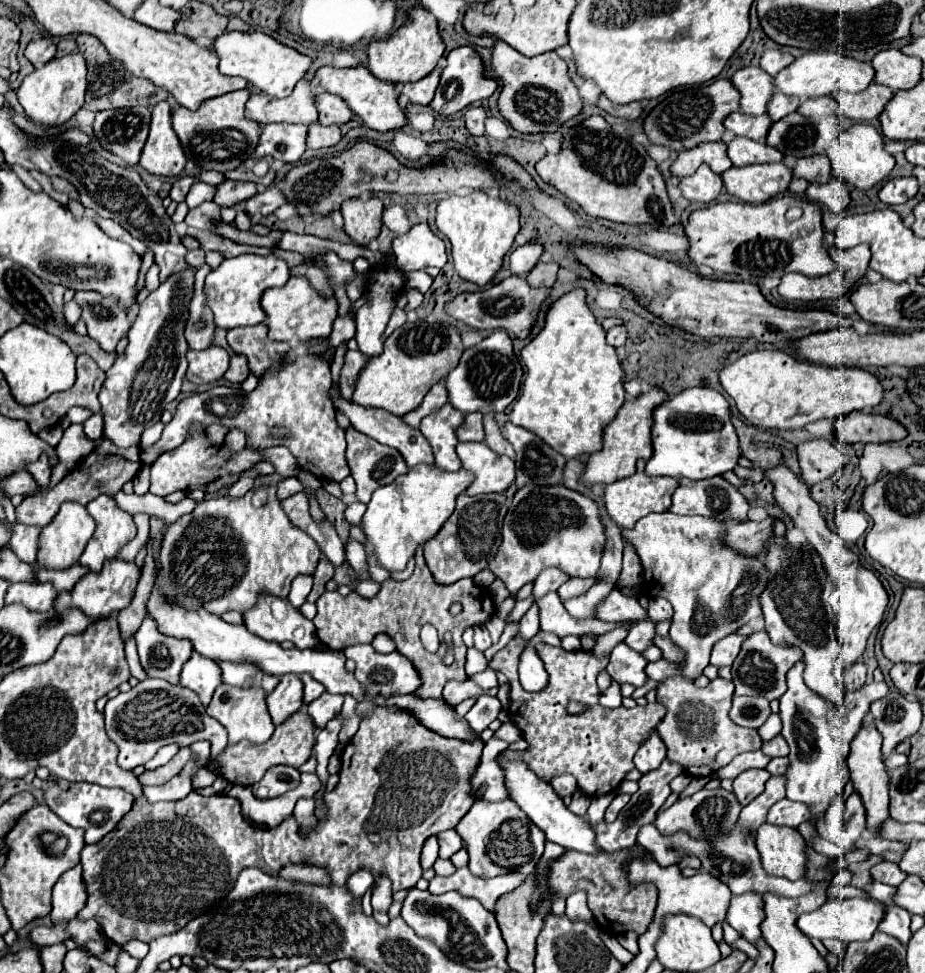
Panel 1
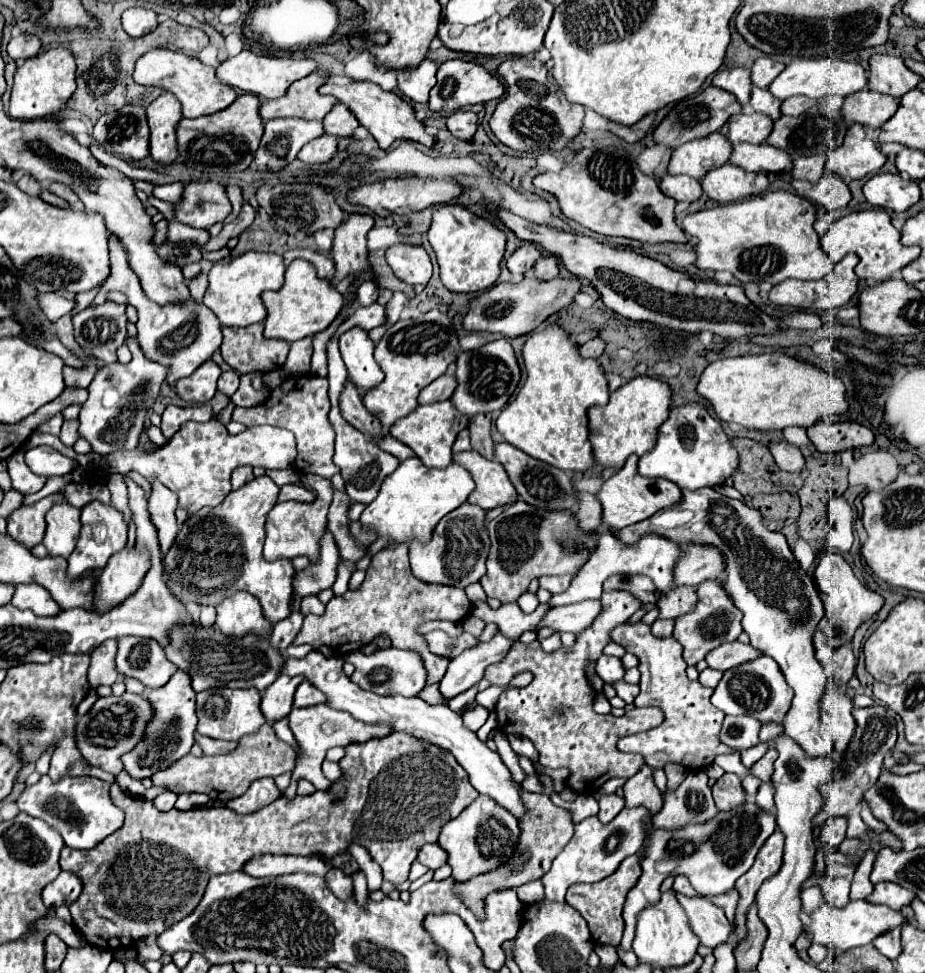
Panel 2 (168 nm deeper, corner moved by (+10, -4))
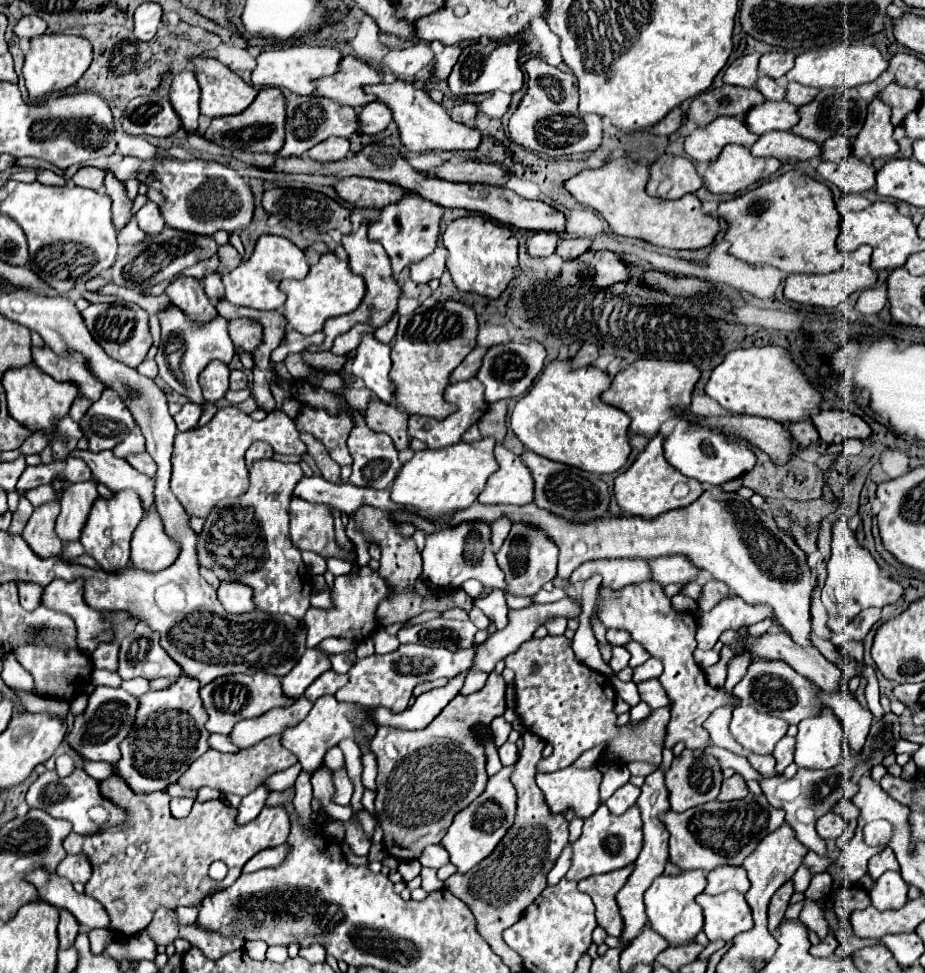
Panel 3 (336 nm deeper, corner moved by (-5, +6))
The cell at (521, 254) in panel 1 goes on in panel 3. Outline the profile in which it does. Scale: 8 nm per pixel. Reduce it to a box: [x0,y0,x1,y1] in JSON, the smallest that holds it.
[528,232,558,258]

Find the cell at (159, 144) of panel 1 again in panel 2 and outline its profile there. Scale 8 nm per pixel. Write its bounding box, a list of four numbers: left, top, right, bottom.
[147,90,183,164]

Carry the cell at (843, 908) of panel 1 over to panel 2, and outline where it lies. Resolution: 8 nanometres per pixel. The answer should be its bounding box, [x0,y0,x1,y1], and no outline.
[807,900,907,950]

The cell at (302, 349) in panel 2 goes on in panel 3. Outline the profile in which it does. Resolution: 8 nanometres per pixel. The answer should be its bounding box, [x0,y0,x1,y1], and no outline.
[322,222,400,342]

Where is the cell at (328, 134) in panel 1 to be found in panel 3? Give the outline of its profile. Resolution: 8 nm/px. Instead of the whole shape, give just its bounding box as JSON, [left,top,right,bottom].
[306,136,350,162]

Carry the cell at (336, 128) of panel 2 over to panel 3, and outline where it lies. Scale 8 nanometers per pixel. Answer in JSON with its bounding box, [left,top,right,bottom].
[358,100,392,134]

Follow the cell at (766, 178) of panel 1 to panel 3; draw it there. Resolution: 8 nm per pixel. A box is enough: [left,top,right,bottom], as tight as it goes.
[704,144,766,194]

